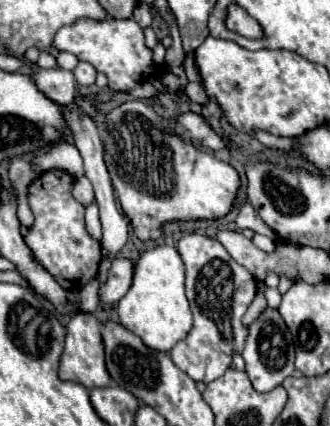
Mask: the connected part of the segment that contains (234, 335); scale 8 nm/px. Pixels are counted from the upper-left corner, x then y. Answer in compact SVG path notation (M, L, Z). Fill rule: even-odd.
M184 234L178 240L176 248L184 260L184 266L186 266L186 296L188 296L190 310L194 316L194 326L188 332L188 336L182 338L168 354L172 358L172 362L182 372L186 372L192 380L208 384L226 372L226 368L230 366L230 356L234 352L240 352L244 346L248 330L242 326L240 320L256 296L256 278L244 266L240 266L236 260L232 260L232 256L228 256L226 248L218 240L212 240L208 236Z

